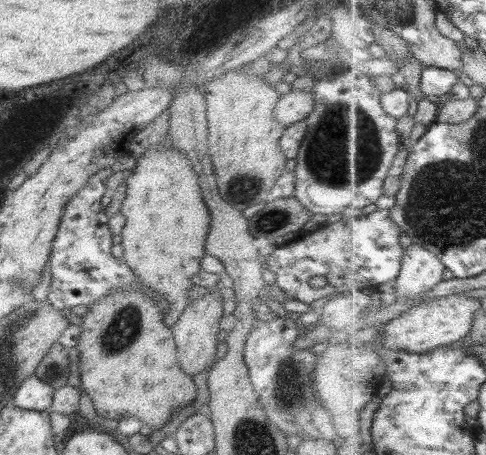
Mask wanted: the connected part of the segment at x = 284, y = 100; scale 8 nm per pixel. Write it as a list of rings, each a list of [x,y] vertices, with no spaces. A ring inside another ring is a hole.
[[[291,89],[279,98],[273,108],[273,117],[286,128],[289,124],[306,118],[313,108],[314,99],[310,91]]]

